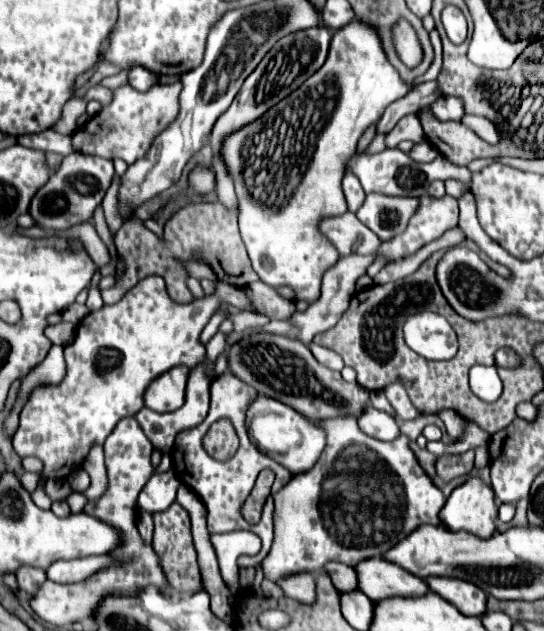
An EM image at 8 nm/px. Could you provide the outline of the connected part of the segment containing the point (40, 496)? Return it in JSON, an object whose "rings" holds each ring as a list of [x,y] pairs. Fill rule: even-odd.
{"rings":[[[40,480],[38,488],[32,492],[32,500],[34,500],[34,504],[36,504],[38,508],[42,508],[42,510],[50,510],[52,500],[46,496],[46,492],[42,490],[42,486],[44,486],[44,480]]]}

